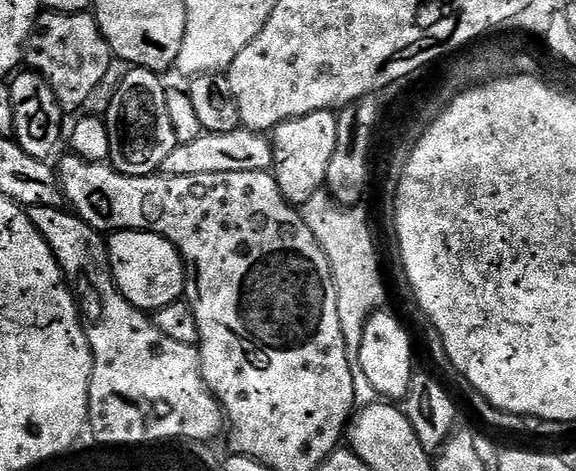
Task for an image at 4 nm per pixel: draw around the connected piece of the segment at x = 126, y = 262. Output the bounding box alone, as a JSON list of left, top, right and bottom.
[107,229,184,311]

